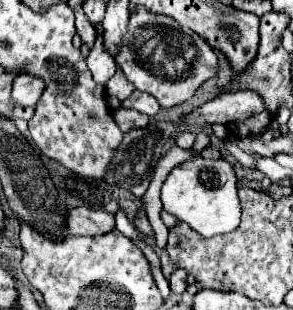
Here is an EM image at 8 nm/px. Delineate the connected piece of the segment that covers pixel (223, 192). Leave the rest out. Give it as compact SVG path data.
M192 158L176 166L162 186L162 206L174 214L180 222L186 222L192 230L204 238L226 234L236 230L240 224L240 200L236 194L236 174L228 160L206 160Z

